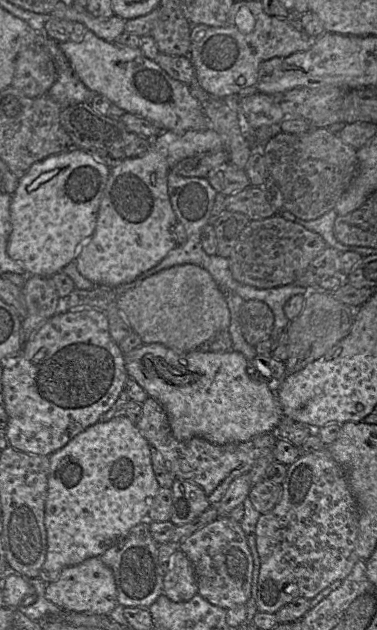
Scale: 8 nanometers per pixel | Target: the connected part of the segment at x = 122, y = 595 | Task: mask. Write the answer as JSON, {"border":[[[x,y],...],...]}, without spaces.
{"border":[[[149,520],[136,525],[120,543],[100,556],[113,572],[118,604],[124,607],[148,609],[163,594],[165,572],[159,562],[159,544],[153,539],[149,525]]]}

